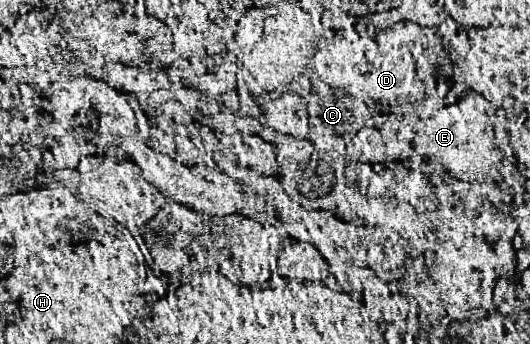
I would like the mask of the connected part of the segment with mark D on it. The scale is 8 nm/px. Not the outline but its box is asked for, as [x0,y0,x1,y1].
[312,20,424,116]

